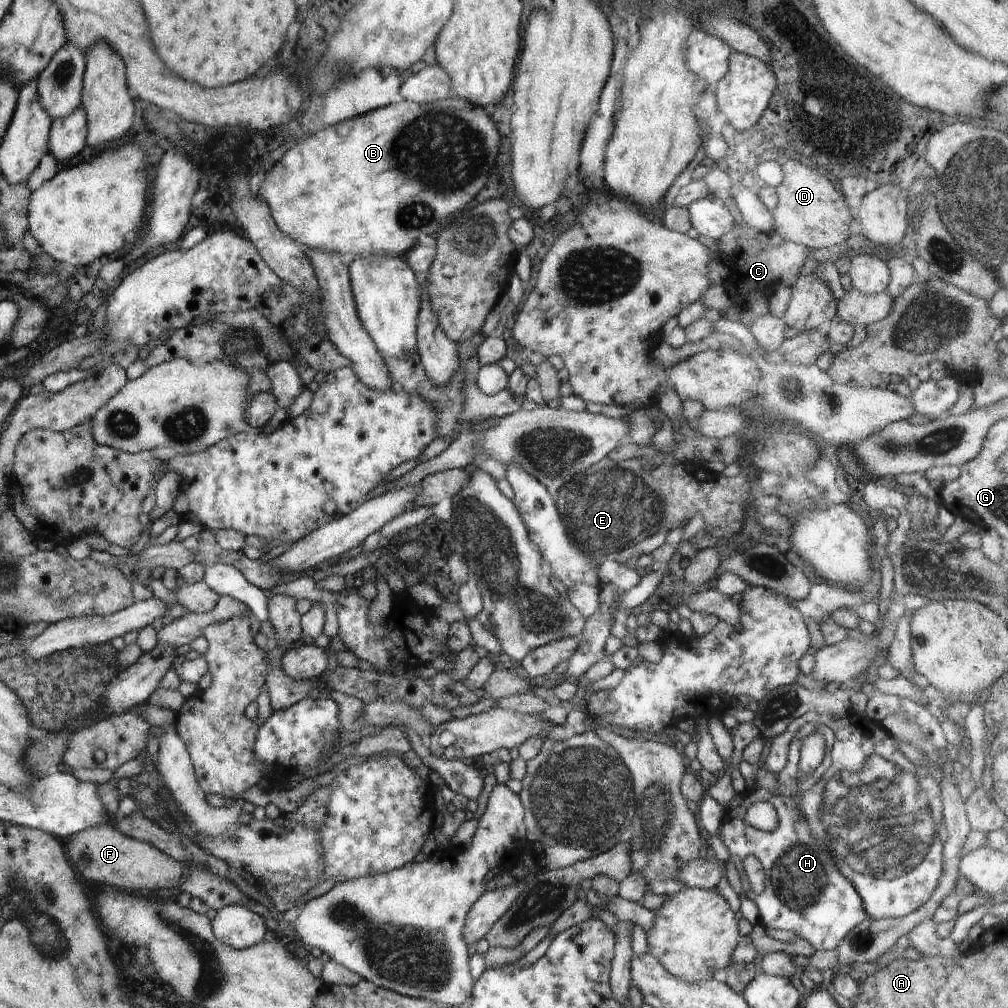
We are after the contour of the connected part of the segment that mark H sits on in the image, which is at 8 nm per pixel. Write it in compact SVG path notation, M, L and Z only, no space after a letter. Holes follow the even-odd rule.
M810 720L796 732L796 738L792 739L790 748L792 750L798 748L803 738L814 732L820 732L826 743L826 754L818 768L810 776L798 776L798 784L796 784L796 756L792 752L792 760L788 756L784 770L778 774L778 788L775 791L771 792L763 787L747 790L742 795L742 802L736 808L726 809L726 815L720 827L720 840L724 842L729 860L735 863L734 866L743 880L745 876L742 860L746 856L756 856L764 868L766 875L764 892L756 894L745 881L738 889L743 897L752 900L758 907L759 923L774 930L792 930L820 952L837 948L848 932L864 922L868 916L854 885L836 870L834 858L826 850L826 843L818 844L812 837L810 826L800 824L808 823L804 812L800 810L800 796L802 792L814 788L814 784L831 767L831 747L836 740L836 733L832 732L830 727ZM788 776L790 776L791 786L788 784ZM792 790L798 790L800 796L792 794ZM758 801L770 802L774 806L779 818L779 827L776 830L763 831L746 823L746 810Z

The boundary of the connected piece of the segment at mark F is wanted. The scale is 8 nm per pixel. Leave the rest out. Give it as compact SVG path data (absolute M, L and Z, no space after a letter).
M100 825L81 832L76 840L66 841L66 855L72 862L74 872L88 880L97 880L102 884L119 886L132 891L156 891L163 888L181 889L185 864L169 857L155 845L132 839L110 825Z

